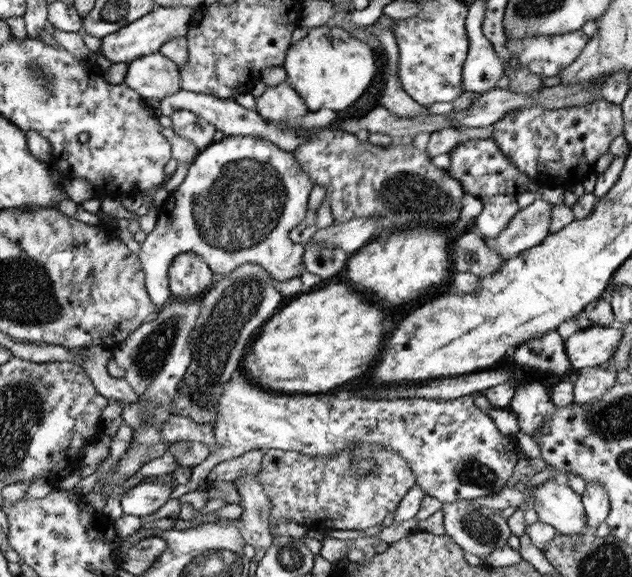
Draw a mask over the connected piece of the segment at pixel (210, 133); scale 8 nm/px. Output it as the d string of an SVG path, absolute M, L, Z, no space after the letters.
M181 110L171 115L173 125L171 130L181 137L185 137L193 144L195 148L204 150L213 140L216 127L211 121L200 118L189 110Z

